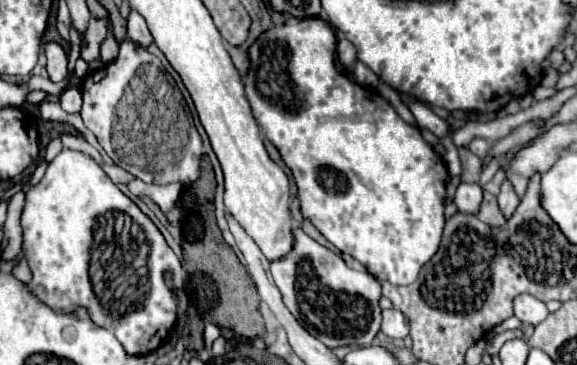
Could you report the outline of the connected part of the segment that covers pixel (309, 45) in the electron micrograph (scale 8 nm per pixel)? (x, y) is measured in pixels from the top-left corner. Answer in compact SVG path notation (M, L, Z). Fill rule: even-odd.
M307 17L297 23L283 23L283 25L273 25L265 33L261 33L255 43L247 49L249 55L249 71L241 79L245 85L245 95L249 99L251 111L255 121L259 123L263 137L267 137L283 157L285 165L291 169L295 183L297 183L297 199L301 205L301 215L311 221L321 235L333 243L339 251L345 255L351 255L357 259L373 277L379 281L389 281L393 285L411 285L415 277L419 275L419 269L437 253L439 243L441 243L441 233L445 225L443 209L445 209L445 179L447 179L447 167L443 159L433 151L433 147L421 137L419 127L405 123L395 109L373 89L365 89L353 81L349 81L345 75L337 71L337 81L335 81L335 31L331 25L319 17Z

